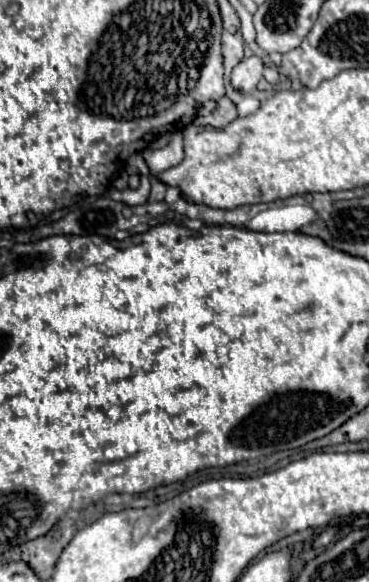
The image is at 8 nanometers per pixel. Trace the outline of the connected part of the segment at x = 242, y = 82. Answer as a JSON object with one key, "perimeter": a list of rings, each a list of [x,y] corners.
{"perimeter":[[[258,56],[242,58],[242,62],[238,62],[238,66],[234,66],[232,70],[232,76],[230,76],[232,88],[244,94],[252,92],[262,78],[262,70],[264,70],[264,64]]]}

